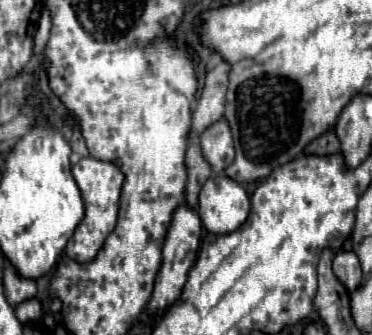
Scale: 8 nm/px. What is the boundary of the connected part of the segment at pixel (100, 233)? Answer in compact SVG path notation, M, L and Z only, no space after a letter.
M84 157L76 165L72 165L72 175L82 191L86 215L68 241L65 254L80 263L86 263L86 261L94 259L94 255L98 255L98 251L104 247L110 231L114 231L114 227L116 227L118 199L122 195L122 171L118 171L118 167L114 163L106 163L106 161L100 161L94 157Z

